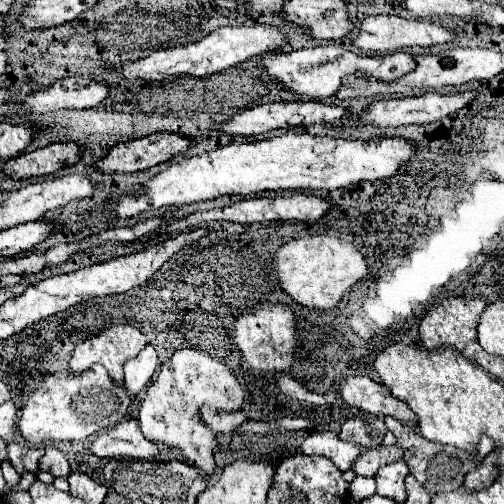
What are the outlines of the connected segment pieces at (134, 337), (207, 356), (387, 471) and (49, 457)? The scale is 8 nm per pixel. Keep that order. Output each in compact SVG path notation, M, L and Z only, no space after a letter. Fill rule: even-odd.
M107 328L107 332L99 332L93 338L87 338L87 344L79 344L75 348L75 356L71 356L71 372L85 372L91 368L91 364L101 364L107 368L109 378L115 384L123 384L123 364L129 358L135 358L143 348L147 346L147 338L137 330L137 328Z
M173 348L173 352L169 352L169 356L159 356L163 360L161 372L157 374L157 380L147 388L147 392L145 392L143 400L141 400L141 412L139 412L141 432L143 432L143 436L147 440L157 440L157 442L165 442L165 444L181 448L183 454L185 454L185 458L189 462L193 462L205 476L213 476L215 474L215 458L213 458L215 434L213 434L211 428L207 428L197 418L199 408L203 404L207 404L207 406L215 406L217 410L235 412L243 404L243 392L241 392L241 388L233 386L233 382L237 382L237 378L225 366L225 362L221 360L219 354L221 352L217 348Z
M397 460L393 464L387 464L379 468L375 482L377 482L377 494L391 498L393 502L405 500L405 476L409 474L409 468L403 460Z
M47 446L45 448L45 456L41 458L39 466L41 466L41 470L51 472L55 478L57 476L69 478L69 474L71 474L71 468L69 468L69 462L67 462L65 452L61 452L61 450L53 448L53 446Z

